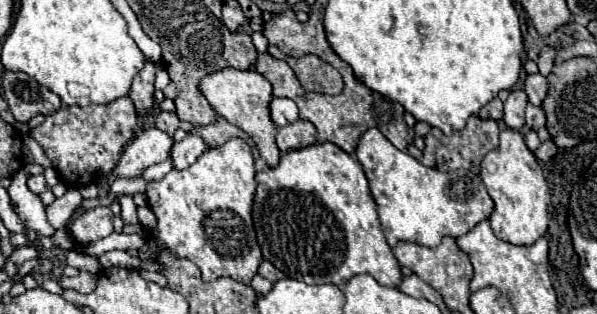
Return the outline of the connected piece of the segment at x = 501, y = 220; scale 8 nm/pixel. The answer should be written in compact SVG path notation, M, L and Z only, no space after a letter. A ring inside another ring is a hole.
M503 129L501 145L485 155L481 161L481 179L487 193L495 201L495 209L489 217L493 233L513 245L533 245L547 233L549 227L549 187L543 177L543 169L535 155L527 149L519 131Z

